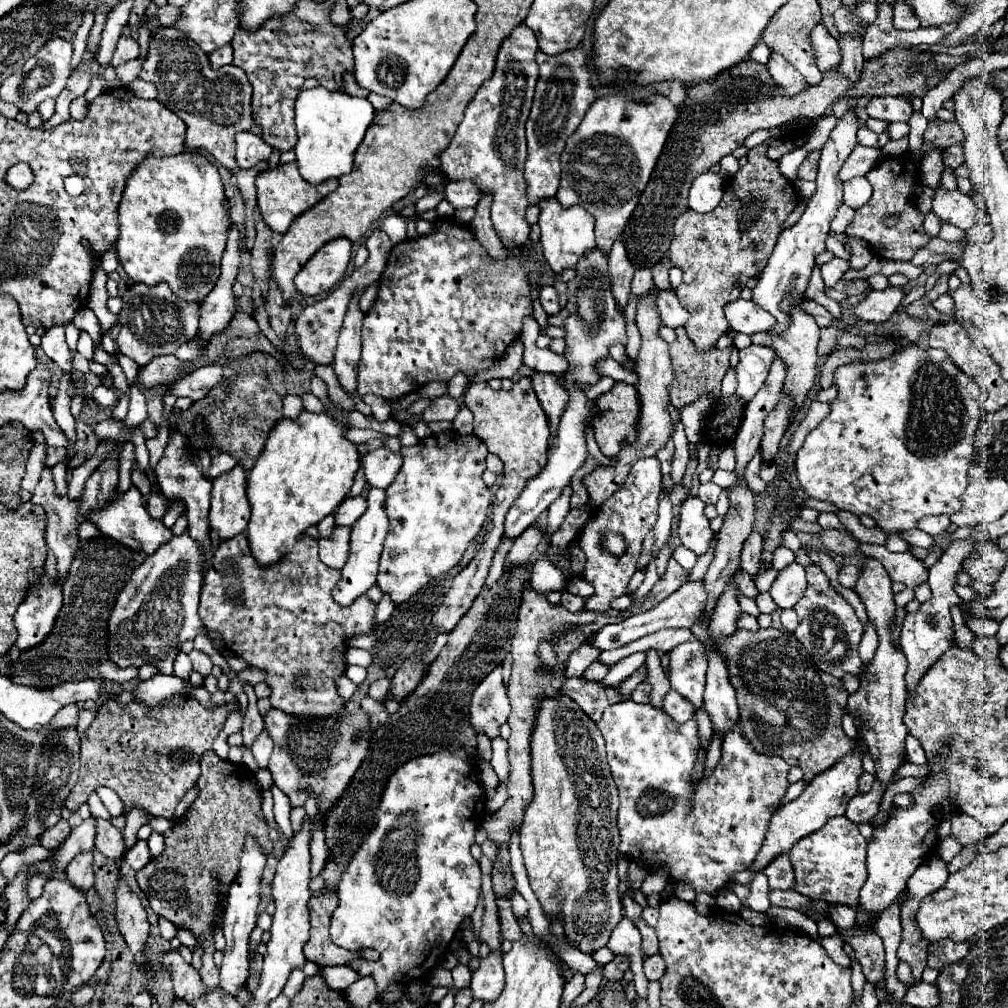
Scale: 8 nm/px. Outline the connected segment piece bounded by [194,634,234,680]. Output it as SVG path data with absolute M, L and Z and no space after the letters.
M198 634L198 638L194 638L194 648L196 648L196 650L202 650L204 654L208 654L208 656L212 658L212 662L214 662L214 664L218 664L218 666L222 668L222 672L224 672L224 674L228 674L228 678L230 678L230 680L234 678L234 672L228 668L228 664L224 662L222 654L214 648L212 640L210 640L210 638L206 638L206 634Z

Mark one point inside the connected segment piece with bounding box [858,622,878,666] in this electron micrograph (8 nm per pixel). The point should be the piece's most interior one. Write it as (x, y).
(867, 648)

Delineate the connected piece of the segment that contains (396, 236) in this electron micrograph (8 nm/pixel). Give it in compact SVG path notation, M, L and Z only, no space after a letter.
M386 216L384 220L380 220L380 228L390 236L392 244L400 244L402 240L406 240L406 226L408 222L418 220L418 216Z

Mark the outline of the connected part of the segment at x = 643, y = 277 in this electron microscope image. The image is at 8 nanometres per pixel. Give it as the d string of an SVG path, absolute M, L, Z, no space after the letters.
M638 268L636 274L634 274L634 280L632 280L632 294L634 296L640 296L646 290L650 290L650 286L654 286L650 268Z

